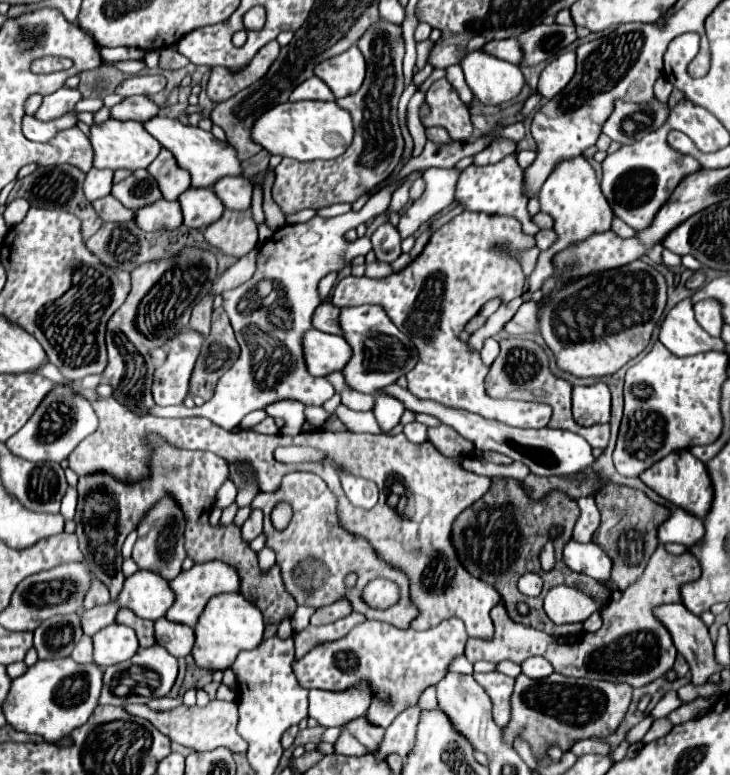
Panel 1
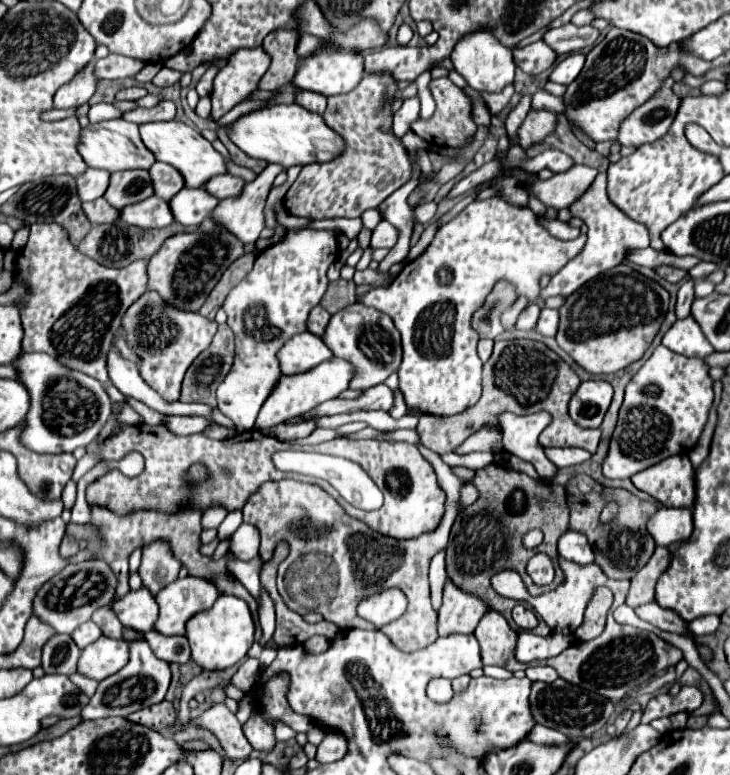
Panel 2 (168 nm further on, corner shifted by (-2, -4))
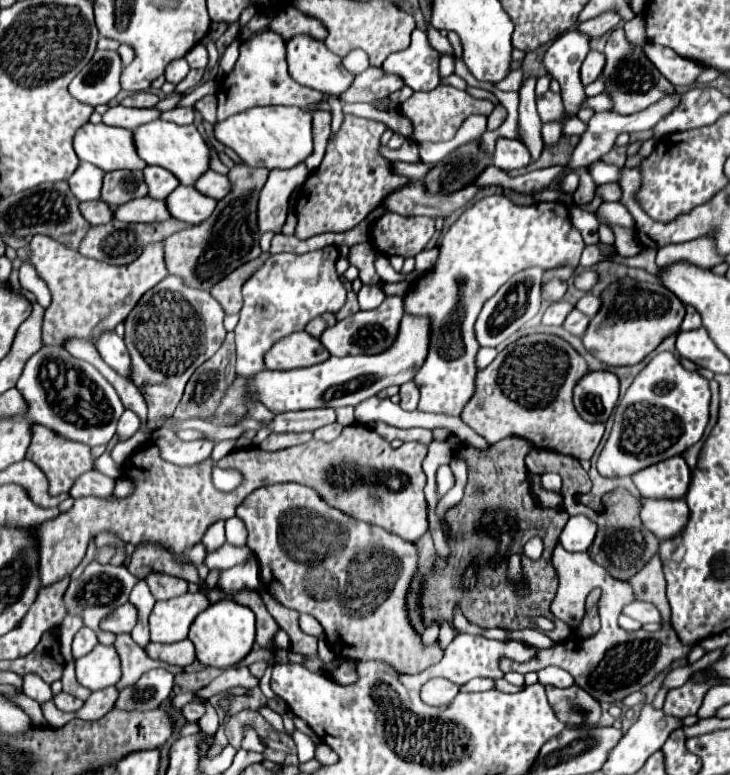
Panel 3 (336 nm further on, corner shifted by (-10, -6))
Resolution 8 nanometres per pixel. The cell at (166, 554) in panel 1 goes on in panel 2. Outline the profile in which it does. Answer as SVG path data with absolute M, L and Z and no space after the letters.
M154 541L142 547L142 563L140 563L140 577L142 583L156 595L168 583L178 577L182 563L174 557L168 541Z

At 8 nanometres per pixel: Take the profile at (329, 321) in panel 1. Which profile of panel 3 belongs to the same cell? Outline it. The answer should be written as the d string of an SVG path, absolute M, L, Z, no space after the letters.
M326 313L326 315L320 315L320 317L316 317L316 319L312 319L308 325L306 325L306 329L304 331L308 331L312 337L320 337L322 335L322 331L326 329L326 327L332 327L336 323L336 317L332 315L332 313Z

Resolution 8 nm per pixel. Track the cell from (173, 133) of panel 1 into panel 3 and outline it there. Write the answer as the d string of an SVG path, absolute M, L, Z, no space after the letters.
M158 119L158 121L136 127L132 131L132 137L134 137L136 153L142 161L146 161L148 165L158 165L168 169L172 175L176 175L176 179L182 185L194 185L200 173L208 171L210 147L206 145L206 141L202 139L202 135L198 133L194 125L176 125L176 123Z

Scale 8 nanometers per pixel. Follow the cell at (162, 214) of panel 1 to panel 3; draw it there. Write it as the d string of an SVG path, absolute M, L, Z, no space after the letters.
M140 197L124 205L118 205L114 209L114 217L124 223L152 223L152 221L168 219L170 213L164 201L158 201L152 197Z

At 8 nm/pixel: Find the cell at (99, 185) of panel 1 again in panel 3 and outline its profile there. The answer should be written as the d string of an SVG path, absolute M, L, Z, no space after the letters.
M80 163L80 167L70 175L68 185L78 201L100 199L100 179L104 173L90 163Z

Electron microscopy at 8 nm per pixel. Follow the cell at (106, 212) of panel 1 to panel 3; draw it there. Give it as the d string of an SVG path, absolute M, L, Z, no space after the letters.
M84 201L80 203L80 213L90 225L102 225L108 223L114 215L112 209L104 201Z

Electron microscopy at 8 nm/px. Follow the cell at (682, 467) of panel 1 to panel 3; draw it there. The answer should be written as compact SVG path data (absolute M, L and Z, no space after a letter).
M672 457L632 475L634 485L644 497L680 499L690 485L690 469L682 457Z

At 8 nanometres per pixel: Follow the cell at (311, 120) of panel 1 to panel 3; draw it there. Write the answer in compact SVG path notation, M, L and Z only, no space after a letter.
M254 107L214 125L216 139L230 147L242 163L266 169L290 169L312 153L312 113L298 107Z

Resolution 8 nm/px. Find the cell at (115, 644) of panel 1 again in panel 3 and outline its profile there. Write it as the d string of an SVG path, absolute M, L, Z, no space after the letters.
M96 645L88 655L76 659L76 679L90 691L106 689L120 681L120 657L114 647Z

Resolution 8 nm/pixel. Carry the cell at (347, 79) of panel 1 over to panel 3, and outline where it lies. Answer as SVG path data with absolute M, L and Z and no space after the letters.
M294 35L292 39L288 39L286 43L286 63L288 63L288 73L290 77L306 87L312 87L324 95L340 95L348 89L348 85L352 85L354 75L348 73L342 67L342 59L338 55L334 55L328 47L324 47L324 43L316 41L310 35Z

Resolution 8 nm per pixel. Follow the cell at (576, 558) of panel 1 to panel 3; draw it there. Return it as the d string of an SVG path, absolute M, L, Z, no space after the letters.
M574 515L562 529L560 543L568 551L588 551L594 535L596 535L596 523L592 523L592 519L584 515Z

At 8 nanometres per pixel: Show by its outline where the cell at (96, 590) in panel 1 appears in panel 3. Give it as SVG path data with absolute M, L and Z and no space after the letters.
M128 633L126 635L118 635L114 647L116 647L116 651L120 655L120 661L122 661L122 677L116 683L118 691L122 691L126 687L132 687L150 669L168 667L166 663L148 659L148 655L144 655L144 649L138 647Z

